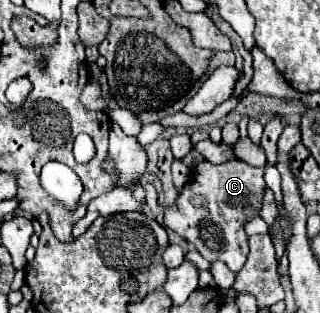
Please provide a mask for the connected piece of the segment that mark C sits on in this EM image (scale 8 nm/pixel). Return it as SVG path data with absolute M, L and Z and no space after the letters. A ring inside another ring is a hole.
M230 160L220 166L214 166L210 162L198 164L192 170L192 176L182 194L178 196L176 206L168 208L168 212L164 214L164 226L178 232L194 246L196 240L204 240L202 256L206 260L222 260L232 272L240 272L248 256L244 224L260 212L260 200L266 188L262 176L264 168L252 168L242 160ZM208 224L212 224L216 230L204 228Z

